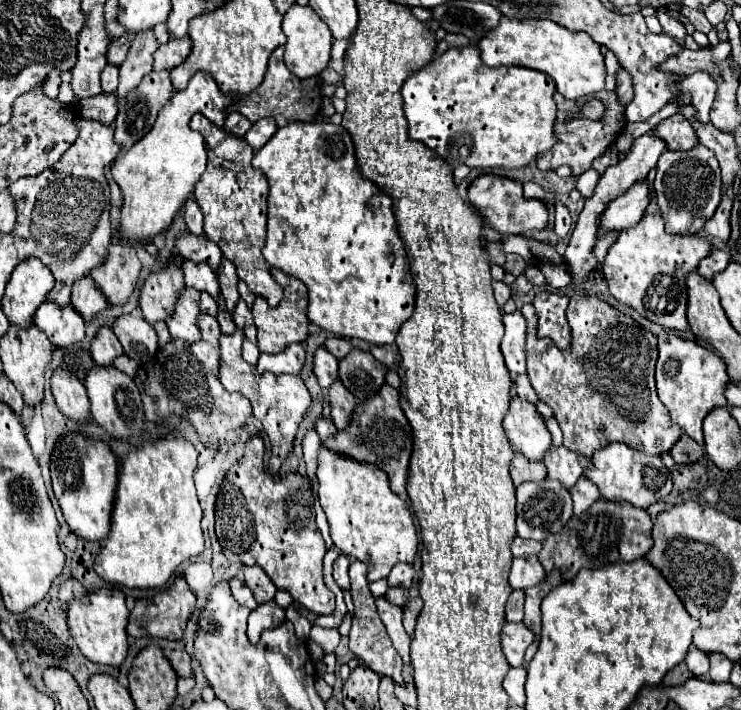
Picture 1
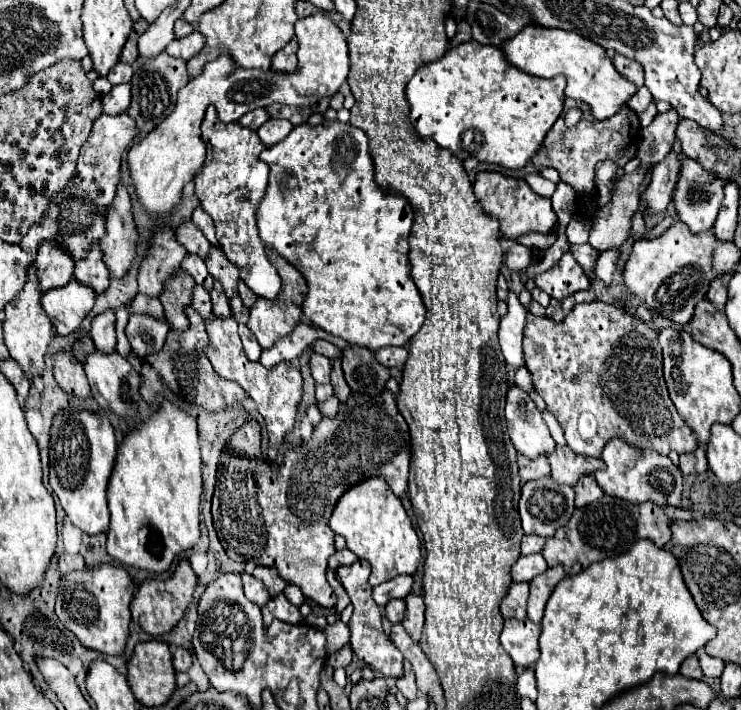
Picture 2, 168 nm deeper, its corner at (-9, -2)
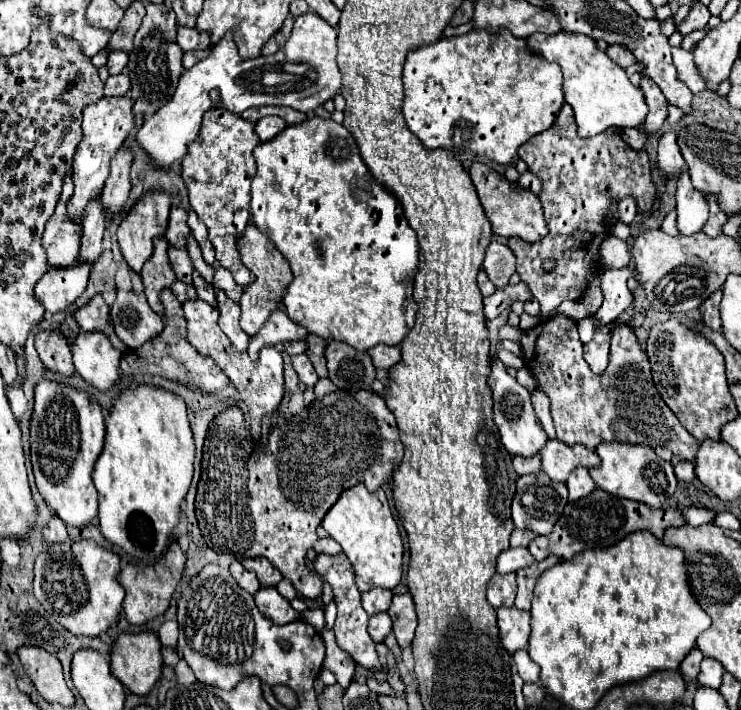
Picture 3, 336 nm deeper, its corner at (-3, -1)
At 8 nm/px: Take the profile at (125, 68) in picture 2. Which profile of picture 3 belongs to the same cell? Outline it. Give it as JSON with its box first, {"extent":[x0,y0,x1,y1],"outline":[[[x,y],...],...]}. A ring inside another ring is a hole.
{"extent":[108,52,128,76],"outline":[[[112,52],[110,56],[108,56],[108,72],[112,74],[112,76],[116,76],[116,74],[120,74],[122,70],[124,70],[124,66],[126,66],[126,62],[128,62],[128,54],[126,52]]]}

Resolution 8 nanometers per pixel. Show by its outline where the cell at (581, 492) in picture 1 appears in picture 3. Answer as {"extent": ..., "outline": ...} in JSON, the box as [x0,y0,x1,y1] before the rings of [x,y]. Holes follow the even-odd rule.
{"extent":[566,468,596,500],"outline":[[[576,468],[570,474],[570,478],[566,480],[566,486],[568,486],[568,492],[570,492],[570,500],[580,500],[596,488],[594,480],[588,474],[588,468]]]}

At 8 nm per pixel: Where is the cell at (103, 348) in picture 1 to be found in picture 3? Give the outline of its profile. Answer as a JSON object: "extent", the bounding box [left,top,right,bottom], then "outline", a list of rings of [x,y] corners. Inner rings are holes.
{"extent":[74,296,110,332],"outline":[[[94,296],[84,308],[76,310],[74,318],[84,332],[102,332],[110,320],[110,308],[102,300],[102,296]]]}

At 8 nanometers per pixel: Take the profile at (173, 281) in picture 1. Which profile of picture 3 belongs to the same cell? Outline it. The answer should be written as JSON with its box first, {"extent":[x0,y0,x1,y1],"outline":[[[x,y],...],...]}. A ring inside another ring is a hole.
{"extent":[118,192,170,274],"outline":[[[152,192],[146,194],[144,198],[140,198],[140,202],[136,202],[136,206],[126,214],[126,218],[122,220],[122,224],[118,226],[118,242],[120,242],[120,250],[124,254],[124,260],[128,262],[128,266],[140,274],[144,262],[152,256],[154,252],[154,238],[160,238],[166,228],[168,228],[168,214],[170,214],[170,198],[164,192]]]}

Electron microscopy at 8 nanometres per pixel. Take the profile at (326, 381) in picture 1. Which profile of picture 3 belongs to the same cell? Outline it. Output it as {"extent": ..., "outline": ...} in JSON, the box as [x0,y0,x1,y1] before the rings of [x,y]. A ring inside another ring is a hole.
{"extent":[292,354,318,386],"outline":[[[298,354],[298,356],[292,356],[292,364],[294,364],[294,370],[298,372],[300,380],[306,384],[306,386],[314,386],[318,382],[318,374],[310,362],[310,358],[306,354]]]}

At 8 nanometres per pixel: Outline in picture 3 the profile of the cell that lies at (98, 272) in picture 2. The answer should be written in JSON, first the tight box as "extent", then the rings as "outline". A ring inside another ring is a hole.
{"extent":[80,198,104,264],"outline":[[[94,198],[84,216],[82,216],[82,240],[80,240],[80,264],[94,264],[102,254],[102,236],[104,236],[104,210],[98,198]]]}

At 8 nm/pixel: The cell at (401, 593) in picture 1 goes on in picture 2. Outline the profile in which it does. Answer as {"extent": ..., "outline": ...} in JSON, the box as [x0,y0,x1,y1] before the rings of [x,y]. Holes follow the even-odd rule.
{"extent":[384,599,406,625],"outline":[[[396,599],[396,601],[390,601],[390,603],[384,607],[384,615],[386,615],[386,619],[394,625],[394,623],[400,623],[400,621],[404,619],[404,609],[406,609],[404,601],[402,601],[402,599]]]}

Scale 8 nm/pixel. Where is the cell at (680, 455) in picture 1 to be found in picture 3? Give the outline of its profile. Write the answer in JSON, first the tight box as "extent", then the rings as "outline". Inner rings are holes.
{"extent":[674,460,696,482],"outline":[[[680,460],[680,462],[676,462],[676,466],[674,466],[674,472],[676,472],[676,478],[678,478],[678,480],[684,480],[684,482],[692,482],[692,480],[696,478],[694,464],[692,464],[692,462],[686,462],[686,460]]]}

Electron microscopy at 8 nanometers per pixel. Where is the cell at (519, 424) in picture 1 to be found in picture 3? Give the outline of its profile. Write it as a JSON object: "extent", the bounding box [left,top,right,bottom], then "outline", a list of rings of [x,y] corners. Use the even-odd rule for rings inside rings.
{"extent":[488,360,548,456],"outline":[[[492,360],[492,374],[488,378],[488,384],[492,388],[492,396],[494,396],[494,422],[500,430],[500,438],[502,444],[506,446],[506,450],[512,456],[534,456],[538,454],[546,442],[548,436],[540,424],[540,420],[534,414],[532,402],[530,402],[530,392],[506,372],[506,366],[500,360]]]}

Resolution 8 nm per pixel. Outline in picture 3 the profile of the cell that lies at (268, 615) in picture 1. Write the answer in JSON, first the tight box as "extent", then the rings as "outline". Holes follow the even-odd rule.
{"extent":[254,586,300,624],"outline":[[[274,586],[262,588],[260,592],[256,592],[254,598],[256,598],[258,610],[276,624],[288,624],[288,622],[300,618],[300,612],[296,612],[290,606],[290,602],[278,594],[278,590]]]}

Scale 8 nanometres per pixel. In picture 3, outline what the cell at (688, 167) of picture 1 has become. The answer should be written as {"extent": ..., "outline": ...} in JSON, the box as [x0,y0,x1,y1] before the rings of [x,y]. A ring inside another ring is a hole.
{"extent":[676,170,708,236],"outline":[[[684,170],[678,176],[676,212],[678,212],[678,230],[680,234],[686,234],[686,236],[700,232],[704,222],[708,220],[706,196],[692,186],[688,170]]]}

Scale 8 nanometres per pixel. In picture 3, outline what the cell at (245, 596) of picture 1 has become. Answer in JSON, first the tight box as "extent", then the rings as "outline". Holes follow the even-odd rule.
{"extent":[230,560,260,594],"outline":[[[234,560],[234,562],[230,564],[230,574],[232,574],[232,576],[234,576],[234,580],[238,582],[238,586],[240,586],[240,588],[244,588],[246,592],[256,594],[256,592],[260,590],[260,582],[258,582],[256,574],[254,574],[254,572],[244,570],[244,566],[242,566],[238,560]]]}

